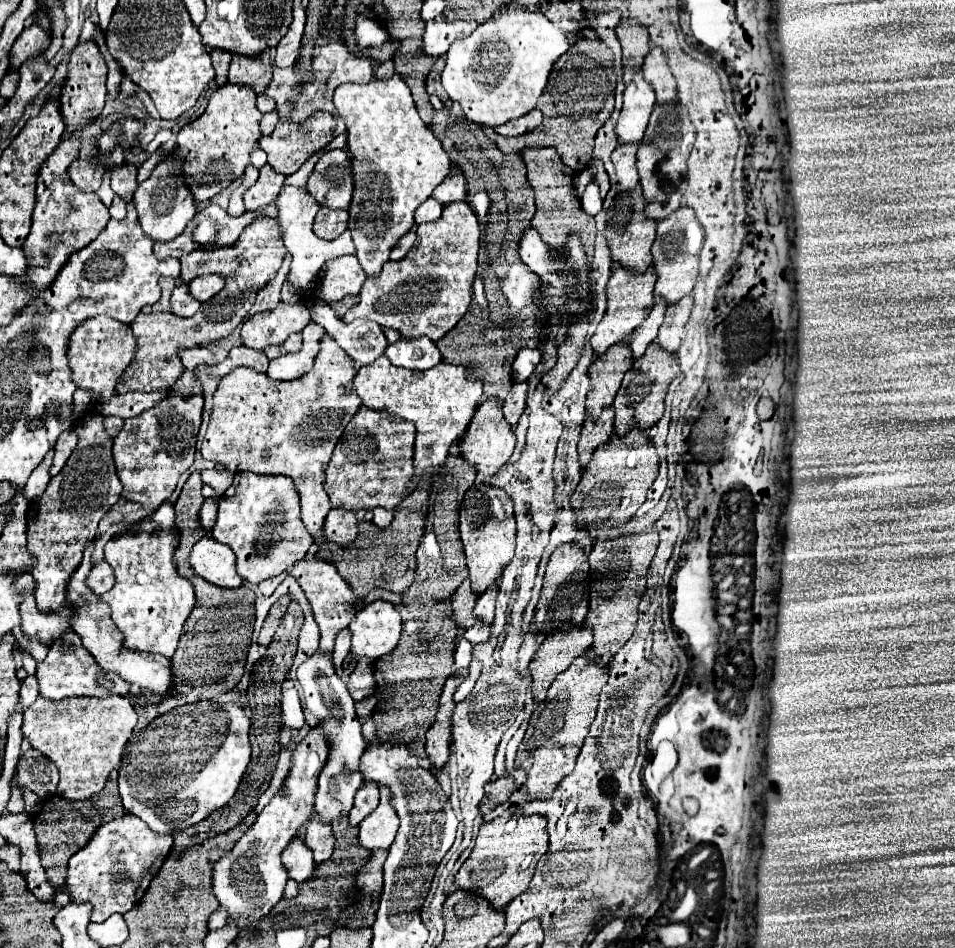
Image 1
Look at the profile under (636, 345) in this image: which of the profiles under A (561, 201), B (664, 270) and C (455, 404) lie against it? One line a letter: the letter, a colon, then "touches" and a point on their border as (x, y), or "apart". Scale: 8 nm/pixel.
A: apart
B: touches (663, 300)
C: apart

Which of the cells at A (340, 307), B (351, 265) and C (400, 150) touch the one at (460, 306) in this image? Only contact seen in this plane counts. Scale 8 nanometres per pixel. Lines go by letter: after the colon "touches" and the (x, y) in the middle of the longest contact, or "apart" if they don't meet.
A: touches (351, 307)
B: touches (362, 284)
C: touches (379, 270)

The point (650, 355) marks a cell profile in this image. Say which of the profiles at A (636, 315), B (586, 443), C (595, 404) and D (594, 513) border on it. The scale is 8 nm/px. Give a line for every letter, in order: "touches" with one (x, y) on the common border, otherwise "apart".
A: apart
B: touches (613, 419)
C: touches (621, 382)
D: touches (627, 432)

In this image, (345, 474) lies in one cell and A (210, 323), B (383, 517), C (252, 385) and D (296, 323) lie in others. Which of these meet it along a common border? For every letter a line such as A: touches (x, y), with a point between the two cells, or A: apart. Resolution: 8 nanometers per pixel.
A: apart
B: touches (383, 508)
C: touches (331, 456)
D: apart

